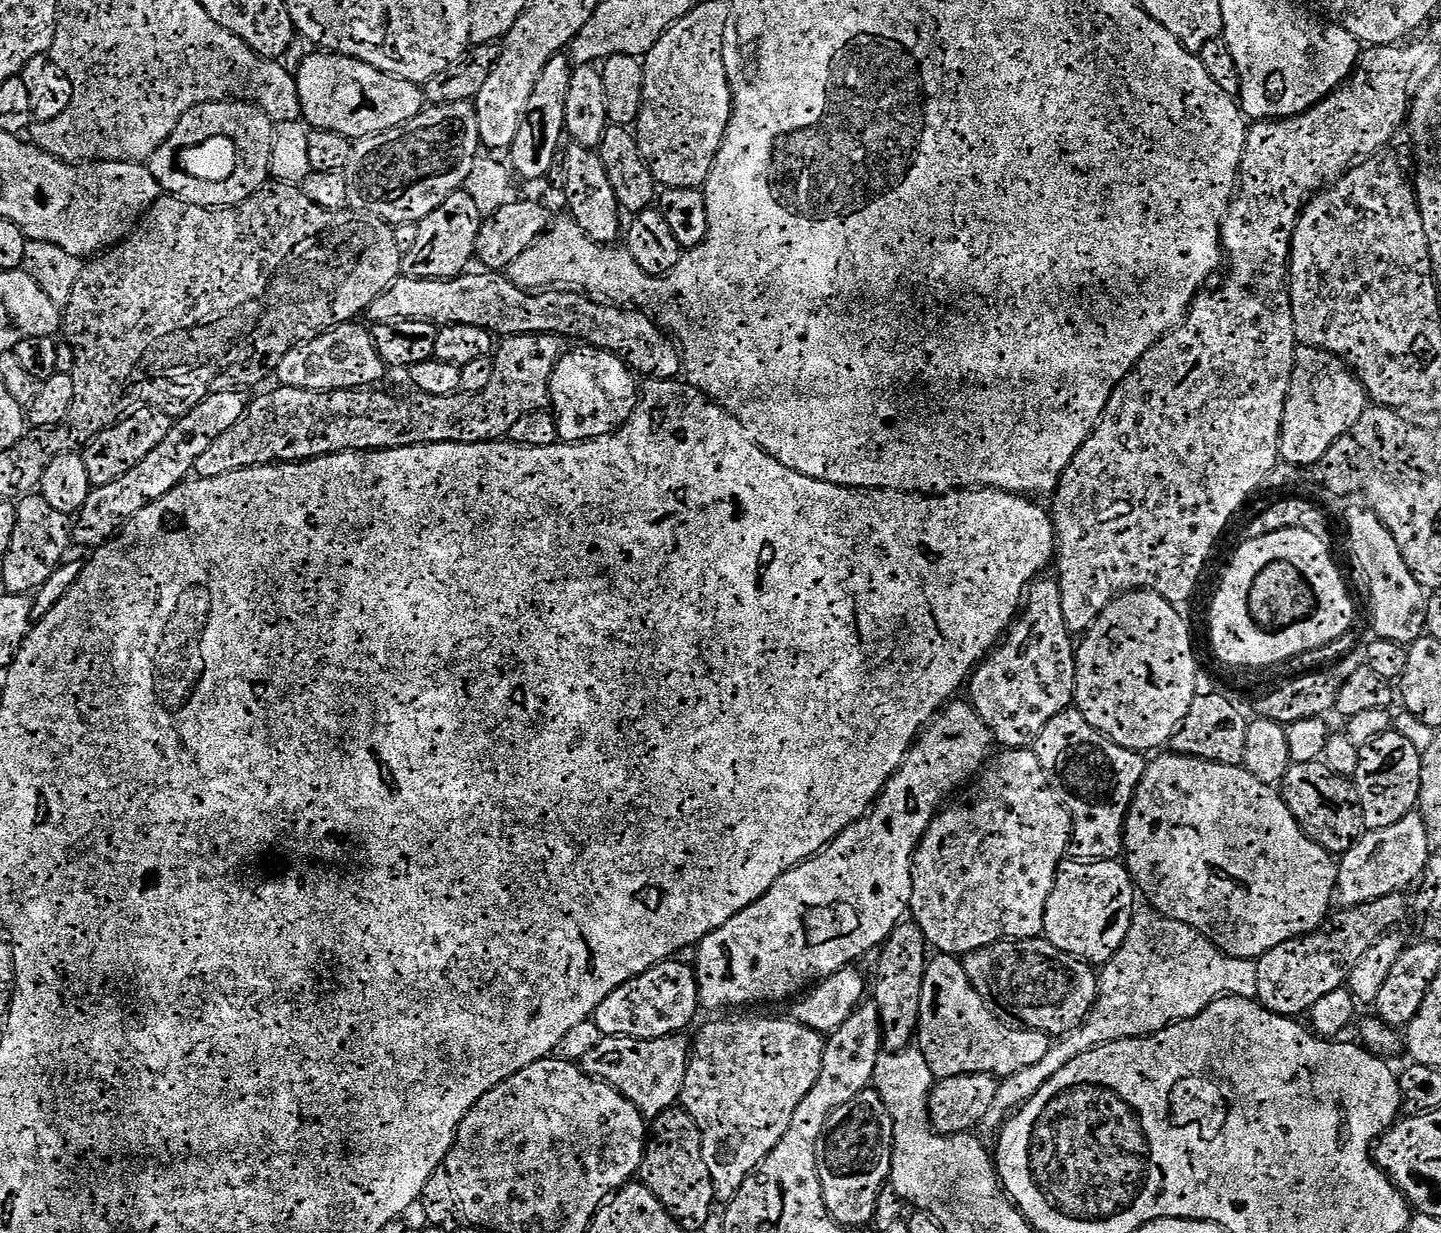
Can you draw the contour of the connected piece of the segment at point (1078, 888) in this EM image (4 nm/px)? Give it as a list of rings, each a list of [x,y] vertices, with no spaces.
[[[1065,858],[1056,872],[1056,881],[1046,902],[1043,939],[1049,940],[1066,954],[1087,960],[1093,966],[1103,966],[1120,949],[1130,930],[1132,917],[1138,908],[1136,896],[1138,897],[1136,881],[1119,859],[1086,861]]]

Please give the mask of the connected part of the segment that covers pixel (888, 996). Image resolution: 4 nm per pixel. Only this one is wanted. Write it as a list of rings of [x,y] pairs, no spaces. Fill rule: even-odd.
[[[901,922],[897,928],[889,934],[882,945],[880,956],[880,969],[876,972],[876,1007],[874,1012],[880,1020],[880,1039],[883,1047],[889,1053],[902,1052],[913,1043],[920,1026],[920,999],[922,998],[922,982],[926,959],[924,955],[930,952],[930,945],[924,939],[922,930],[915,922]]]

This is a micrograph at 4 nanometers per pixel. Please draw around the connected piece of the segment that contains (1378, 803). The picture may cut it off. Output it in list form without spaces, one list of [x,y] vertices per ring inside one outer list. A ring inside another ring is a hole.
[[[1389,730],[1373,738],[1369,744],[1360,744],[1358,748],[1358,766],[1354,777],[1355,790],[1361,798],[1364,827],[1367,831],[1382,830],[1393,826],[1400,818],[1410,814],[1420,802],[1420,783],[1422,782],[1421,749],[1409,742],[1402,732]]]

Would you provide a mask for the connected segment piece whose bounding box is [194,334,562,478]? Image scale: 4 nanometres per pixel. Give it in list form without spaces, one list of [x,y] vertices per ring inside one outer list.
[[[533,334],[530,336],[509,336],[503,339],[495,349],[492,365],[494,366],[494,378],[490,378],[490,386],[481,392],[462,392],[458,391],[449,396],[435,396],[425,392],[417,392],[416,400],[388,400],[388,390],[382,396],[368,396],[368,387],[364,388],[364,396],[356,396],[356,388],[352,389],[334,389],[330,392],[315,392],[313,389],[294,389],[277,387],[277,392],[268,392],[265,396],[260,396],[251,401],[248,409],[214,442],[210,442],[210,447],[203,452],[196,463],[194,469],[195,475],[199,478],[218,478],[218,474],[230,474],[234,470],[243,468],[256,468],[260,464],[274,464],[277,462],[299,462],[301,460],[314,460],[317,456],[330,456],[333,452],[370,452],[381,448],[405,448],[415,444],[486,444],[490,440],[503,441],[508,435],[510,426],[518,422],[518,418],[525,417],[526,414],[540,412],[549,407],[548,384],[552,376],[552,370],[562,355],[561,337],[551,334]]]

